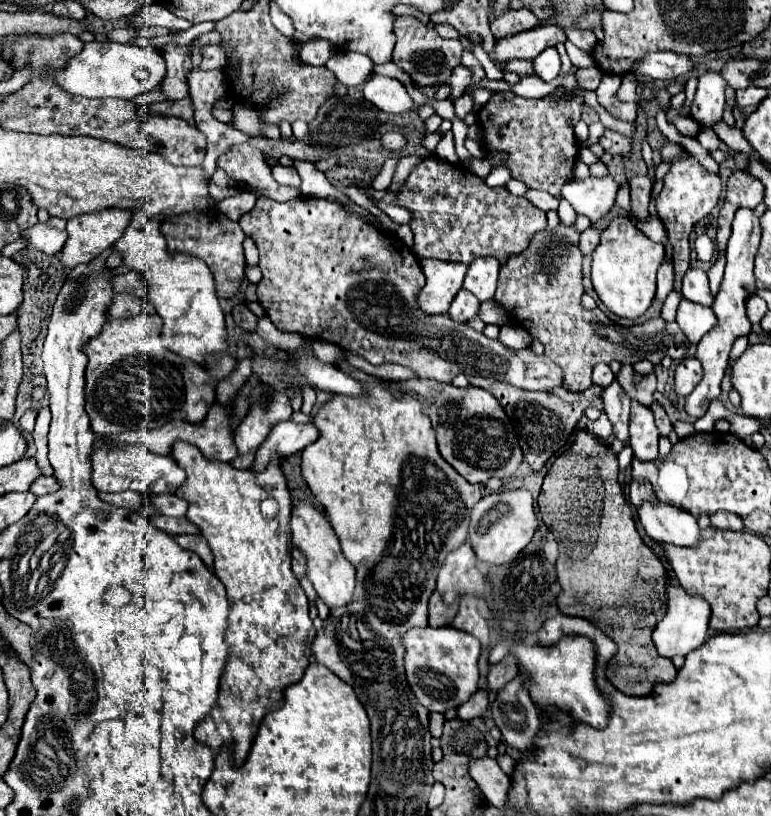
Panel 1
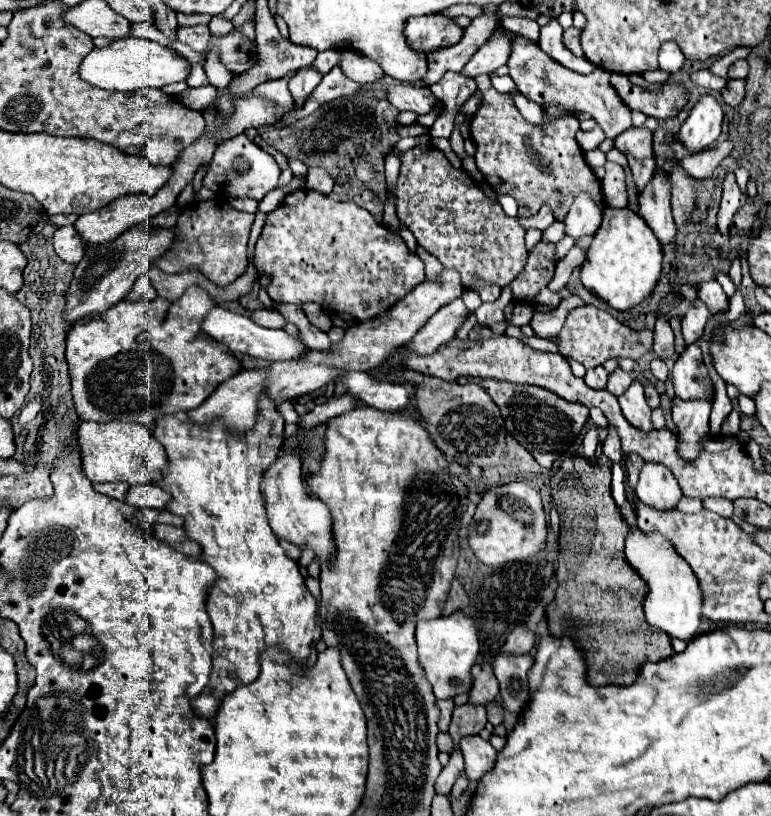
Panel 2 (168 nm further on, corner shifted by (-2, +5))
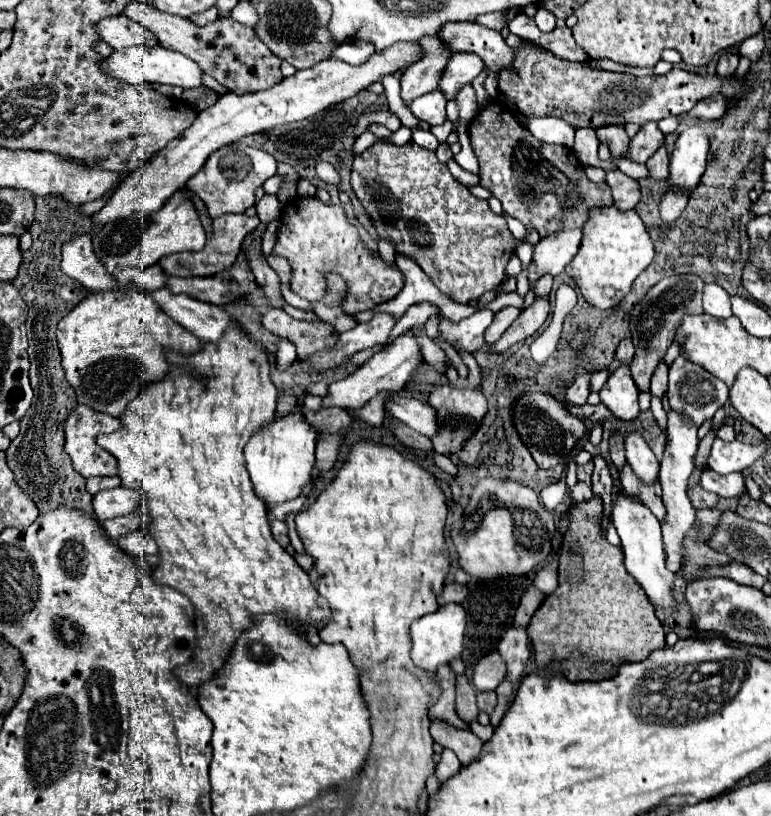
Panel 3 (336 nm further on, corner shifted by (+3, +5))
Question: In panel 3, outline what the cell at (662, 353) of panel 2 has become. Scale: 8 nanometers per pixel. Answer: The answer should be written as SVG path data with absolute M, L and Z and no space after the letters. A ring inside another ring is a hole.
M661 362L657 372L651 378L651 394L657 398L663 398L665 392L667 392L667 366L665 362Z

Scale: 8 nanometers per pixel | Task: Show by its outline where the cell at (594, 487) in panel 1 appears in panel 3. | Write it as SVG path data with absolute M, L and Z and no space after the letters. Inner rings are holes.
M597 496L571 508L571 522L563 536L563 548L559 554L559 588L545 598L543 606L535 612L527 626L537 668L547 672L559 668L569 682L615 678L623 662L639 662L653 650L665 648L665 634L659 618L655 616L655 608L649 604L641 586L625 570L621 548L611 546L603 538L601 508L601 498Z

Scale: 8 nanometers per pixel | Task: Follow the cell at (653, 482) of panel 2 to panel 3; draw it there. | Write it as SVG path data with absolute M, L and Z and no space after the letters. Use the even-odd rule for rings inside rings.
M629 432L625 438L625 456L631 468L637 472L637 476L651 484L659 476L659 460L643 440L639 432Z

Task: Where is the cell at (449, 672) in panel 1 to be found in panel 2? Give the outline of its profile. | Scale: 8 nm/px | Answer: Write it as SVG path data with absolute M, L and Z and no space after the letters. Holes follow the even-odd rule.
M462 612L450 616L440 616L436 620L416 624L416 642L418 642L418 660L426 672L426 678L438 700L448 700L458 694L464 694L472 686L472 666L476 664L480 642L472 618Z

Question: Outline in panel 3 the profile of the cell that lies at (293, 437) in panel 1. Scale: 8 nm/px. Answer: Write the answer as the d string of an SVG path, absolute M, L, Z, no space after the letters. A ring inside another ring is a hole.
M413 330L401 334L391 346L387 346L383 352L375 354L373 358L369 358L361 368L357 368L353 374L349 374L343 380L337 380L333 384L329 384L329 392L323 398L323 406L331 408L331 406L339 406L339 408L347 408L347 410L359 410L363 408L377 392L381 390L389 390L389 392L401 392L407 378L411 376L411 372L415 370L415 366L421 360L421 348L417 344L417 338L413 334Z

